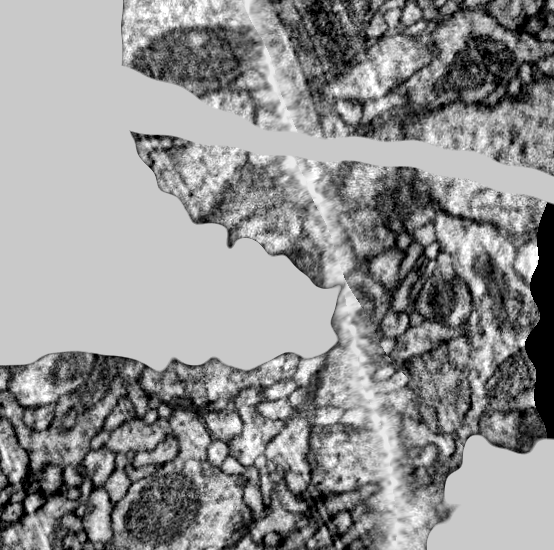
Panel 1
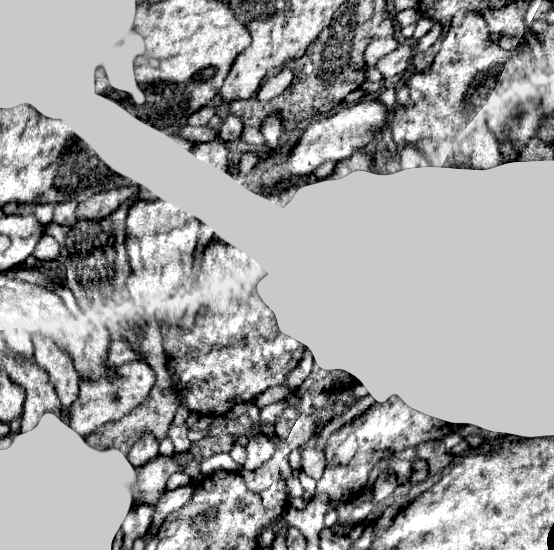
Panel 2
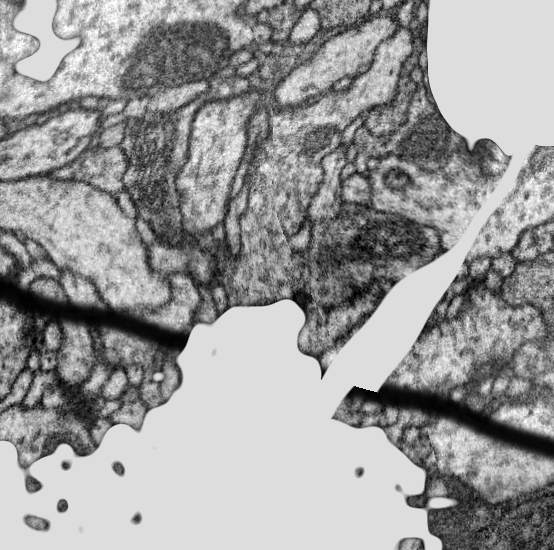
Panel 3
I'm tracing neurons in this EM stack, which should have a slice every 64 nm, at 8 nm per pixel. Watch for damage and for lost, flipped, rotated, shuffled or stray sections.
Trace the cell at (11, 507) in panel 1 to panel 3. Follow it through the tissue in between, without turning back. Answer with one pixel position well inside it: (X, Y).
(132, 417)

